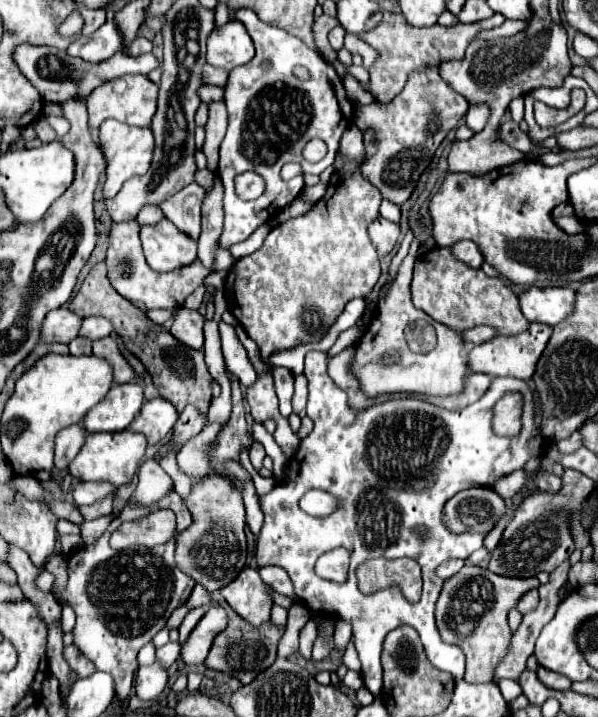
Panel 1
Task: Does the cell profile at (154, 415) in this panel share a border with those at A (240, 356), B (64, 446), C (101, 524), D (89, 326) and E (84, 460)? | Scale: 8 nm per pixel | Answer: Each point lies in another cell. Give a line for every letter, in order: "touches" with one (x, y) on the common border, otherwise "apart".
A: apart
B: apart
C: apart
D: apart
E: touches (141, 433)

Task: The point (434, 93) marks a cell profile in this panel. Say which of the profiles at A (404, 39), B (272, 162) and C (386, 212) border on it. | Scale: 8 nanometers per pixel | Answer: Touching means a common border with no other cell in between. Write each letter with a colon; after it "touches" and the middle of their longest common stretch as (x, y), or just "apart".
A: touches (405, 82)
B: touches (352, 113)
C: touches (392, 202)

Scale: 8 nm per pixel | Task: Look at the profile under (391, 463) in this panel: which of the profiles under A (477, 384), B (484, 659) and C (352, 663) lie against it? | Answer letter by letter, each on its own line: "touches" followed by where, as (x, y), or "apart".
A: touches (472, 403)
B: touches (442, 637)
C: touches (357, 654)

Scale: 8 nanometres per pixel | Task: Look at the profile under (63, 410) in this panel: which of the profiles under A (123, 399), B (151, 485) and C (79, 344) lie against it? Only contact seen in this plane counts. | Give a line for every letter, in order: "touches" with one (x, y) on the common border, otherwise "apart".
A: touches (97, 403)
B: apart
C: touches (80, 355)

